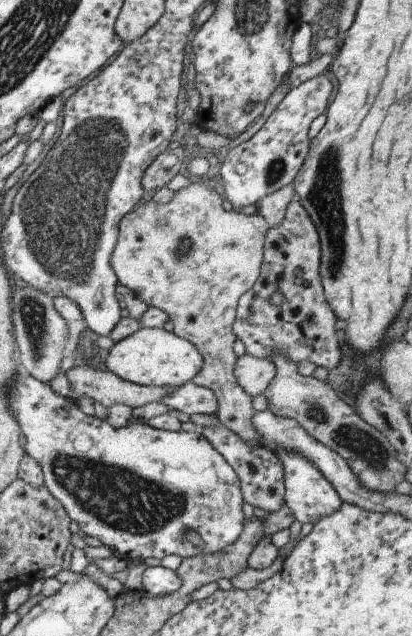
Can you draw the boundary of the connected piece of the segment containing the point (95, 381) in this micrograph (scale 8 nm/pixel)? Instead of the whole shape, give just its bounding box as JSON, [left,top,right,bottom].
[67,362,175,408]

